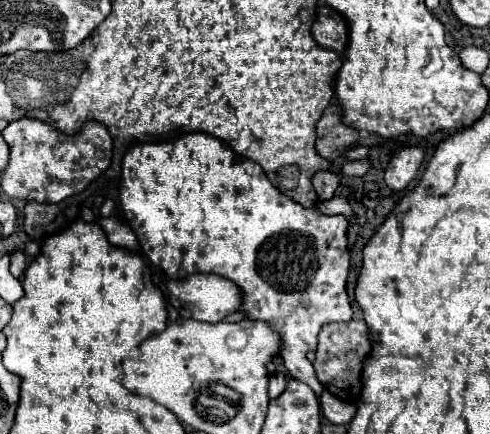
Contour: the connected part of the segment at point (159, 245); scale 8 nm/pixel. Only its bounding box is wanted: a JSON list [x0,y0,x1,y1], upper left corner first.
[120,134,352,394]

